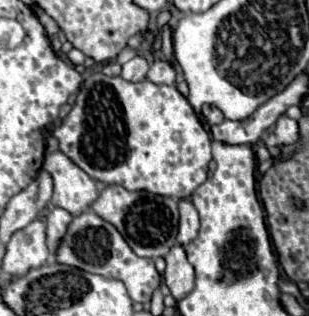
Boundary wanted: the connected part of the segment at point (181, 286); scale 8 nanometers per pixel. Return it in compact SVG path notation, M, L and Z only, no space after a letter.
M175 244L175 248L171 248L171 252L167 252L165 262L167 262L167 268L165 268L165 274L163 274L165 284L169 286L173 298L179 300L193 290L195 270L189 264L181 244Z

